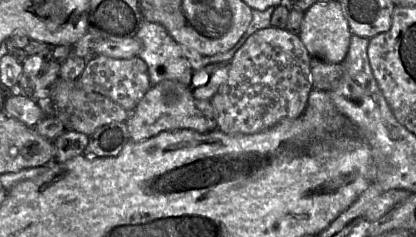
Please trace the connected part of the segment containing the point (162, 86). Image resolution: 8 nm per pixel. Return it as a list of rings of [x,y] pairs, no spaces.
[[[163,80],[151,86],[126,119],[126,124],[134,142],[144,141],[167,130],[191,129],[206,133],[218,128],[211,100],[196,99],[192,87],[174,80]]]

